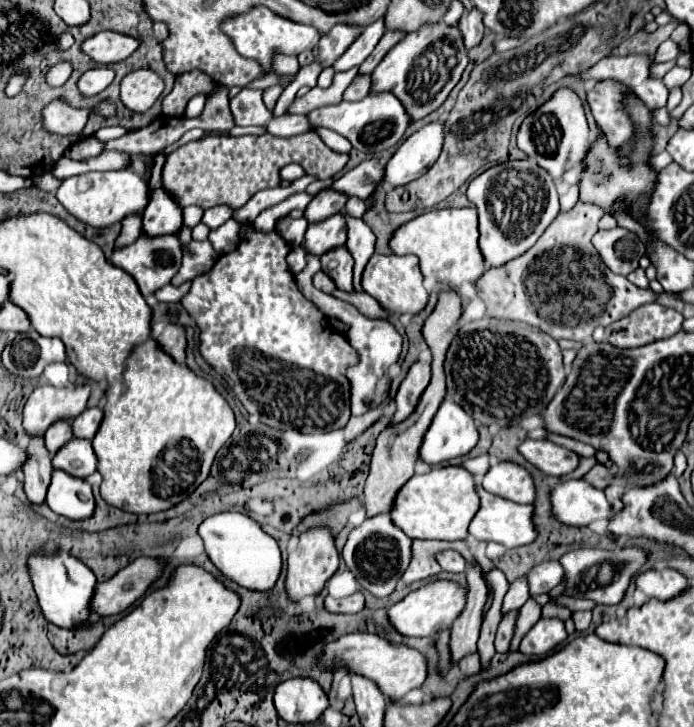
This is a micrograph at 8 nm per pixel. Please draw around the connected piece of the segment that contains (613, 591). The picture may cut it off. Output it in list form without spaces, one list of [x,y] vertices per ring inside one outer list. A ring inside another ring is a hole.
[[[639,545],[617,547],[613,551],[595,549],[595,547],[569,551],[567,555],[563,555],[563,559],[559,559],[567,575],[567,589],[563,595],[593,599],[599,605],[617,605],[625,597],[629,583],[641,573],[647,559],[649,559],[649,551]]]

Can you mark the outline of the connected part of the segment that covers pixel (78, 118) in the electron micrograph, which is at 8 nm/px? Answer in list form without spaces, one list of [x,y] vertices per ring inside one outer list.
[[[63,97],[53,99],[43,107],[43,129],[57,135],[79,135],[87,123],[89,111],[71,107]]]

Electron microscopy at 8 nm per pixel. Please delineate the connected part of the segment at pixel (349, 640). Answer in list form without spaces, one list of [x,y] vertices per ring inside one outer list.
[[[351,633],[333,643],[327,643],[321,663],[329,669],[335,669],[337,665],[345,665],[349,671],[373,679],[383,691],[383,695],[389,699],[405,697],[411,689],[421,687],[427,679],[427,657],[421,651],[403,643],[387,641],[377,633]]]

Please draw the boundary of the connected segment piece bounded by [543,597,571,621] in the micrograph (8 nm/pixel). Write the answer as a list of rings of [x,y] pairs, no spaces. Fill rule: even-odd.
[[[553,597],[553,599],[543,607],[543,617],[559,617],[559,619],[567,621],[567,619],[571,617],[571,611],[569,611],[565,605],[557,603],[557,597]]]

